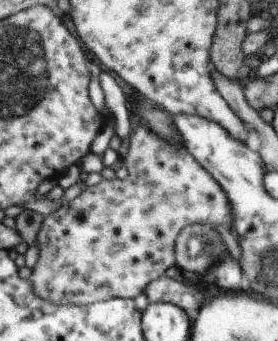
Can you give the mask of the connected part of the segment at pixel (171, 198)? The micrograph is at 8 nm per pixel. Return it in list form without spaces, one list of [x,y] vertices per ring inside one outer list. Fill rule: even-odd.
[[[143,123],[131,131],[129,138],[129,147],[127,153],[124,154],[124,164],[127,167],[128,176],[124,180],[118,178],[105,180],[102,179],[97,185],[87,186],[73,201],[66,202],[57,211],[44,216],[38,234],[35,237],[35,243],[39,248],[39,258],[32,269],[32,273],[28,280],[33,285],[33,293],[43,299],[49,301],[53,305],[91,305],[92,303],[107,301],[113,298],[134,299],[143,293],[145,287],[154,279],[159,279],[165,271],[171,266],[176,266],[175,240],[179,232],[191,223],[209,223],[209,225],[229,225],[233,221],[231,213],[231,205],[227,201],[225,191],[221,189],[211,174],[199,165],[193,156],[185,149],[173,147],[169,141],[165,141],[165,137],[159,137],[157,133],[153,133],[149,127],[145,127]]]

